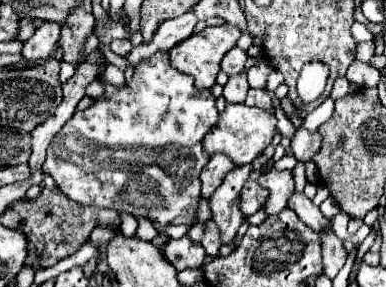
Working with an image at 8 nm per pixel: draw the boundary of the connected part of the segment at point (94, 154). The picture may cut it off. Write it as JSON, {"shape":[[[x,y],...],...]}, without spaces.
{"shape":[[[156,52],[154,56],[150,56],[150,60],[142,60],[142,64],[138,64],[134,68],[134,76],[130,80],[126,80],[126,84],[122,88],[112,86],[108,82],[104,84],[104,94],[94,98],[92,106],[88,106],[84,112],[76,112],[58,132],[58,136],[54,136],[54,142],[50,144],[50,152],[46,156],[44,162],[44,172],[50,174],[56,180],[56,186],[60,186],[60,190],[70,198],[76,200],[80,204],[90,204],[90,206],[100,206],[100,208],[114,208],[114,210],[124,210],[132,216],[142,216],[142,218],[152,218],[156,220],[160,226],[170,226],[170,224],[194,224],[196,218],[196,204],[200,200],[200,172],[204,168],[204,164],[208,162],[208,152],[202,148],[202,138],[204,134],[218,122],[218,110],[214,106],[216,98],[210,94],[210,90],[198,90],[194,88],[194,80],[190,80],[190,76],[178,72],[176,68],[170,66],[168,60],[168,52]]]}

